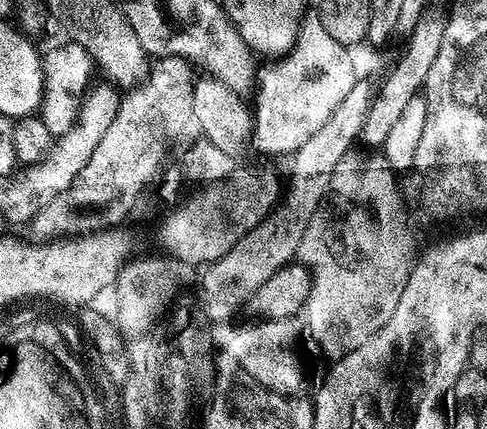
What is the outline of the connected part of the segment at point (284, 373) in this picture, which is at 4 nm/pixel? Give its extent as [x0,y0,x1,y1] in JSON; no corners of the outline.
[218,318,301,394]

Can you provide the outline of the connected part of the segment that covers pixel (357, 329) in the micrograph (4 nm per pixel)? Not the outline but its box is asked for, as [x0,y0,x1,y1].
[296,158,412,362]

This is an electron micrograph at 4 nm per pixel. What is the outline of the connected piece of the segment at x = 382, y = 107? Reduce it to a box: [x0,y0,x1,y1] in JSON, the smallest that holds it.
[359,27,441,146]

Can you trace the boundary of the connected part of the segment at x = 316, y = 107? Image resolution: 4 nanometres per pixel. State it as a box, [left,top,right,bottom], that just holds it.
[250,10,358,158]

